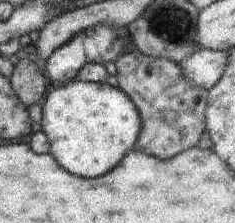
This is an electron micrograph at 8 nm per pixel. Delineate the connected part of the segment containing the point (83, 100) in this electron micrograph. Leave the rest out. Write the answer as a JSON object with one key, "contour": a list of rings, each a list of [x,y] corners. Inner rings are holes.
{"contour":[[[83,80],[73,81],[57,85],[46,94],[42,102],[42,131],[49,138],[51,147],[50,154],[57,155],[57,161],[65,171],[73,171],[73,175],[81,177],[101,177],[107,171],[111,171],[123,155],[136,145],[140,131],[143,129],[143,119],[132,99],[120,88],[111,86],[107,82],[86,82]]]}

